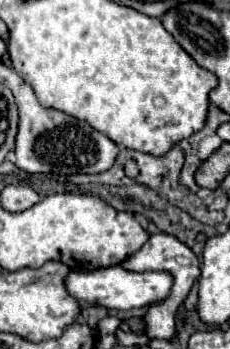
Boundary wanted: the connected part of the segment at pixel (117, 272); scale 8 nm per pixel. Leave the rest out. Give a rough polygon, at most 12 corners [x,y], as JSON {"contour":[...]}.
{"contour":[[123,266],[69,272],[77,300],[109,310],[157,304],[171,292],[169,272]]}

